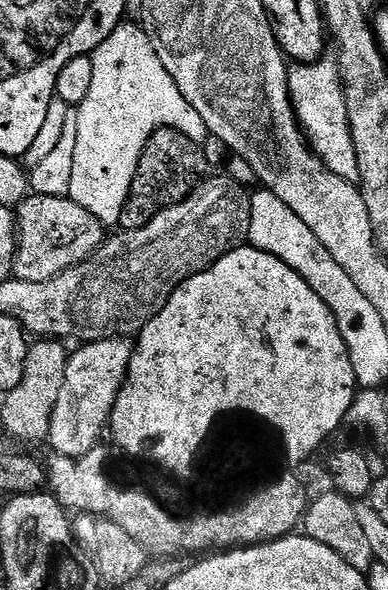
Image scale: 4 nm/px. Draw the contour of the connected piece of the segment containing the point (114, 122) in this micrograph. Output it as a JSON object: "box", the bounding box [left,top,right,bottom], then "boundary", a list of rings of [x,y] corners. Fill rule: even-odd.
{"box":[29,24,208,227],"boundary":[[[141,24],[118,25],[112,35],[108,35],[108,39],[104,39],[104,43],[100,43],[100,47],[92,54],[92,85],[87,97],[77,106],[76,112],[70,111],[64,120],[60,143],[56,144],[45,160],[29,170],[29,192],[40,197],[69,197],[77,205],[84,207],[84,211],[94,216],[103,227],[117,226],[120,211],[124,211],[124,203],[136,175],[136,167],[140,163],[140,155],[151,135],[164,128],[175,129],[180,135],[199,143],[205,142],[208,136],[204,119],[200,119],[188,99],[180,95],[180,89],[176,87],[168,71],[164,71],[164,63],[160,63]]]}

